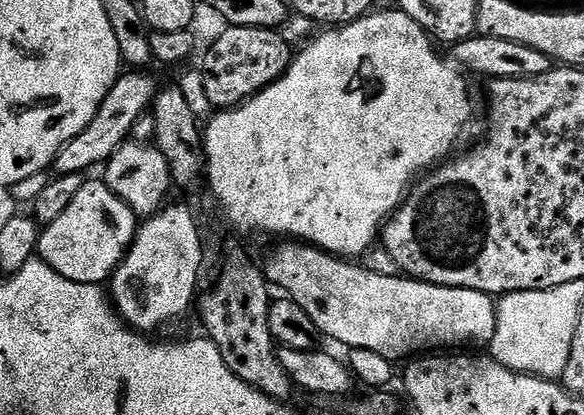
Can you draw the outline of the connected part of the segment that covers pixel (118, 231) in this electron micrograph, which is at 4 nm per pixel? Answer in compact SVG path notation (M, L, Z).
M87 179L84 180L81 191L77 191L76 197L69 202L69 207L65 207L65 211L61 211L61 215L57 215L53 223L42 226L37 257L53 271L57 271L57 275L65 275L65 279L73 279L73 283L103 285L110 282L115 270L123 262L123 256L135 242L136 232L135 212L121 199L117 199L117 195L113 195L113 191L109 191L109 187L102 180Z

